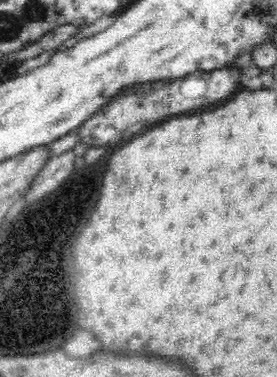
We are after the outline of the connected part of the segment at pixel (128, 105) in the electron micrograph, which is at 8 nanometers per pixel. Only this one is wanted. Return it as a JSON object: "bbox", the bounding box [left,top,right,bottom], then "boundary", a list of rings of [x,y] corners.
{"bbox":[73,63,242,148],"boundary":[[[232,63],[208,72],[192,72],[184,78],[128,84],[120,88],[120,92],[116,92],[104,107],[98,108],[78,128],[74,128],[73,132],[79,137],[78,142],[87,145],[86,148],[116,148],[120,146],[120,142],[124,142],[124,138],[137,131],[138,127],[167,120],[171,116],[190,114],[228,98],[240,83],[241,70],[242,66]]]}

